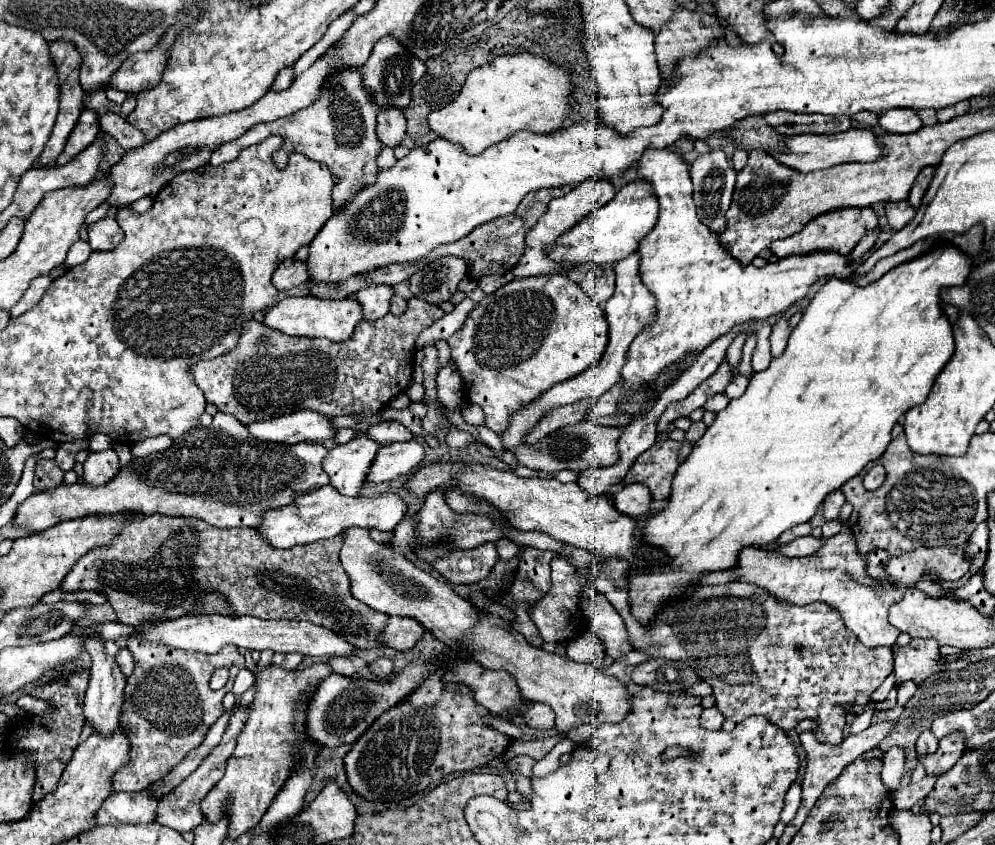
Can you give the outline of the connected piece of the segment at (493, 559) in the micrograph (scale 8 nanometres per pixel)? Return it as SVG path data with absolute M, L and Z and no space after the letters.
M485 542L473 550L461 550L449 560L437 564L437 574L451 584L477 584L497 564L499 554L493 542Z

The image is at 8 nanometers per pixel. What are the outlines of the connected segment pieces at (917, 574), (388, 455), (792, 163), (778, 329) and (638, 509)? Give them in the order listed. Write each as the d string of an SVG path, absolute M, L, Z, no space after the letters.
M939 546L939 548L917 548L911 552L903 552L901 556L889 558L885 564L885 580L881 580L883 590L909 590L915 588L923 576L929 576L935 584L941 582L957 582L971 570L973 558L965 554L965 546Z
M417 440L383 446L373 460L369 482L389 482L403 474L411 474L421 466L423 456L425 448Z
M849 128L833 136L809 136L809 134L785 136L785 140L789 140L789 152L783 152L781 156L775 158L797 172L815 172L847 162L877 162L883 156L883 146L879 144L877 134L869 128Z
M781 318L775 326L773 326L773 334L771 334L771 354L773 356L781 356L785 352L787 340L789 340L789 324L785 318Z
M627 484L617 494L611 496L615 508L627 516L643 516L649 514L651 492L645 484Z

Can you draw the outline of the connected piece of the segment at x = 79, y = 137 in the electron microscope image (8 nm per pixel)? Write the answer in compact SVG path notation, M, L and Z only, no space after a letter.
M83 108L81 116L79 116L79 122L75 124L67 144L65 144L65 150L59 154L59 158L55 160L57 166L63 166L67 164L69 160L73 160L79 152L83 152L89 144L93 144L93 140L97 138L99 134L99 124L97 124L97 114L89 108Z

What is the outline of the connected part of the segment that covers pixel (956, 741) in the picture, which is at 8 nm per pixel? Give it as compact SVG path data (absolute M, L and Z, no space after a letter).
M951 732L945 738L939 740L939 748L935 754L927 754L923 756L919 762L925 766L929 776L941 776L947 770L951 770L951 766L967 752L967 742L965 742L965 734L963 732Z

